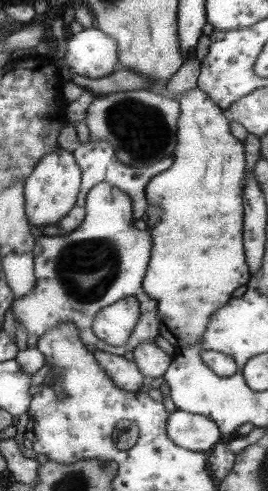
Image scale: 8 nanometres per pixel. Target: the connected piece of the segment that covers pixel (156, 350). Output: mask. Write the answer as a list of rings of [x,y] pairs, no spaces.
[[[150,339],[140,343],[133,353],[135,364],[148,381],[163,377],[173,359]]]

